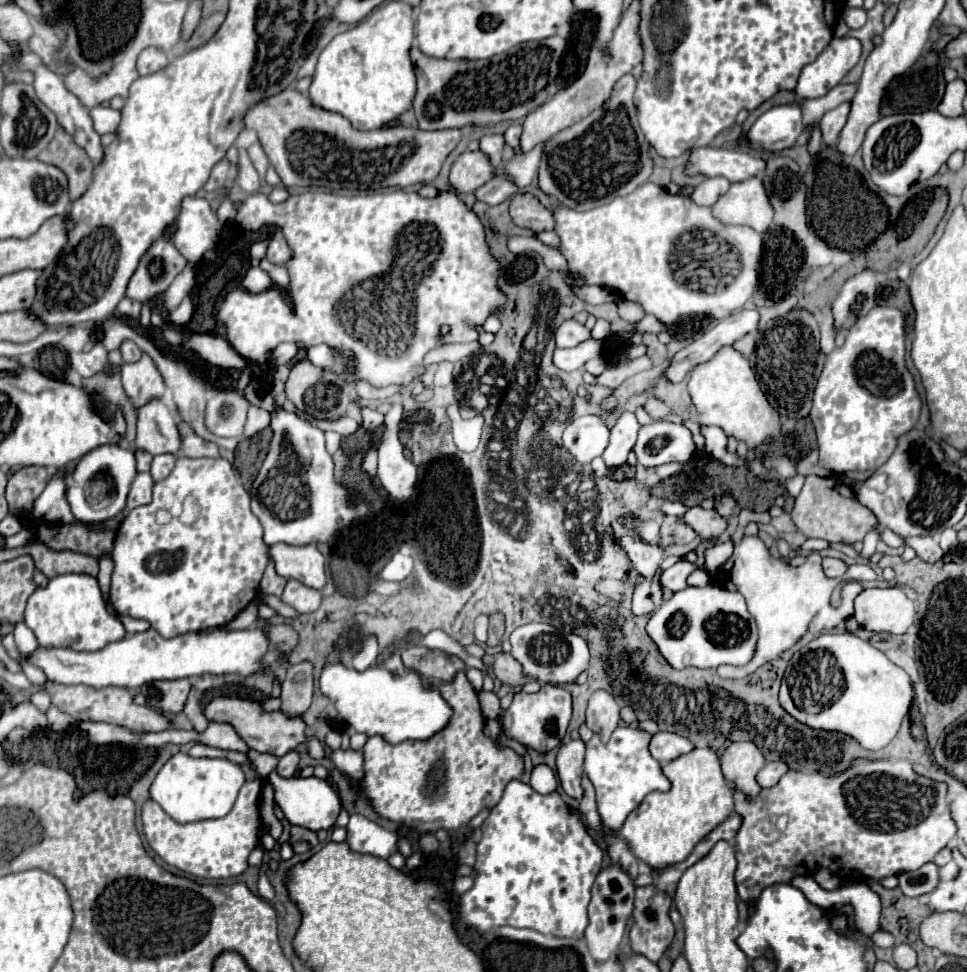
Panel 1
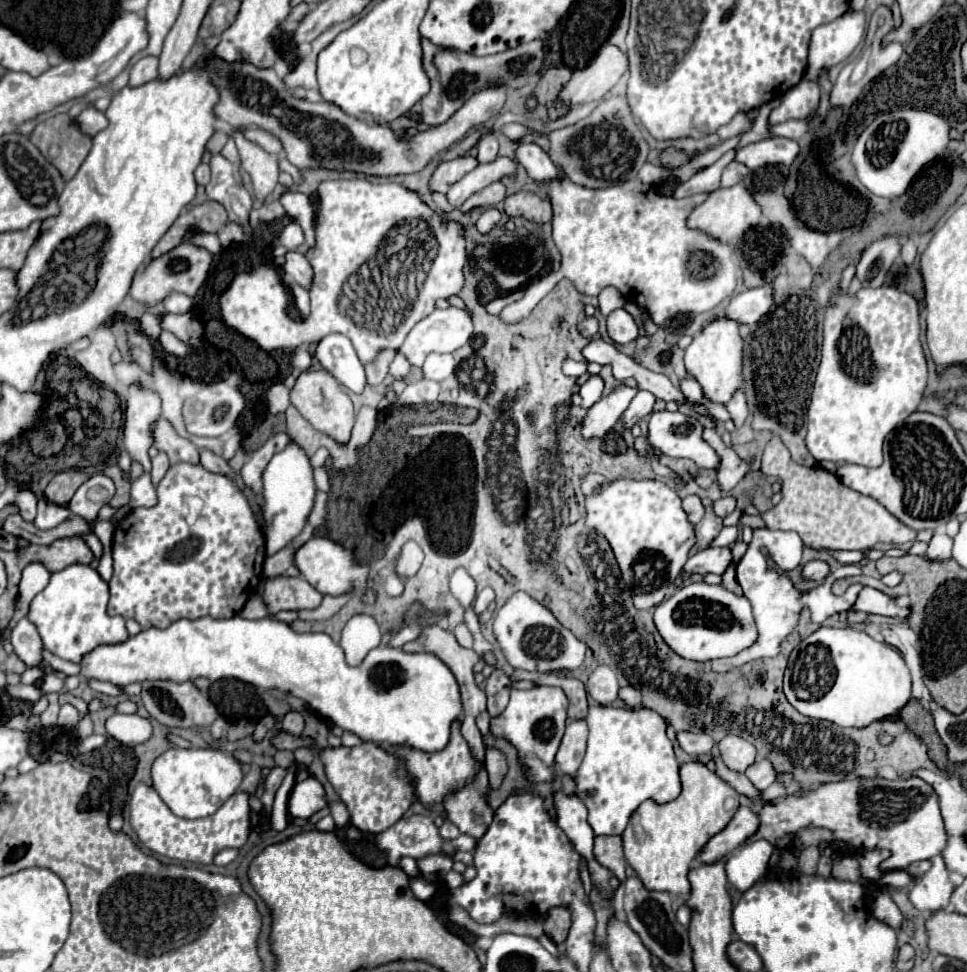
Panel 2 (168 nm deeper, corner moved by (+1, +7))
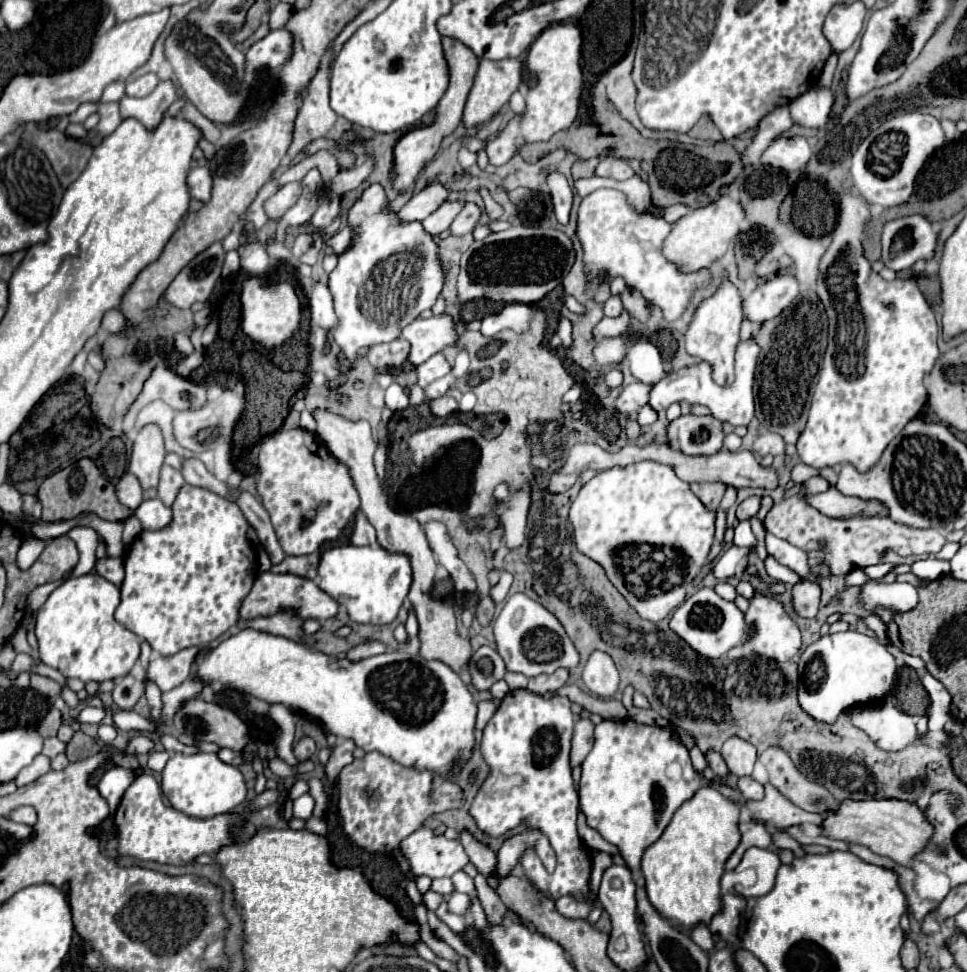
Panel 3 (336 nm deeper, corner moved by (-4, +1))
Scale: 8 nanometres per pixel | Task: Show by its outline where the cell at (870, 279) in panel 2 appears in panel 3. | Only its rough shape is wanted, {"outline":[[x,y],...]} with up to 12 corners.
{"outline":[[922,214],[884,226],[882,258],[900,272],[932,260],[938,232]]}

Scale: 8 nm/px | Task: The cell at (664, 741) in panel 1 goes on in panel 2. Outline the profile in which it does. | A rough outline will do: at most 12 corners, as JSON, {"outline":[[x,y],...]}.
{"outline":[[677,732],[677,742],[689,756],[709,754],[713,738]]}

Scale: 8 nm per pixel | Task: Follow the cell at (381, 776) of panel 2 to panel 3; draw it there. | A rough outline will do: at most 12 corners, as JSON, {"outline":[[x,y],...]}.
{"outline":[[380,752],[338,776],[346,836],[388,854],[426,818],[458,784]]}

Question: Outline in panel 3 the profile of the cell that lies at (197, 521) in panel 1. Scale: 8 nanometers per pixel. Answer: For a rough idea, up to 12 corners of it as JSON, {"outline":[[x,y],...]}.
{"outline":[[186,484],[126,550],[116,620],[160,656],[236,628],[240,508]]}

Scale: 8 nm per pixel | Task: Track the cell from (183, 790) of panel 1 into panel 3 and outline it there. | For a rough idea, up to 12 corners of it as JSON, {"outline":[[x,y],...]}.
{"outline":[[174,754],[162,772],[170,804],[194,818],[246,800],[236,766]]}

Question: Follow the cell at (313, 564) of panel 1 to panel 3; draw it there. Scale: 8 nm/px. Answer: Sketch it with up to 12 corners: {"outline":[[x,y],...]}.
{"outline":[[344,544],[322,552],[320,588],[362,624],[396,620],[406,554]]}

